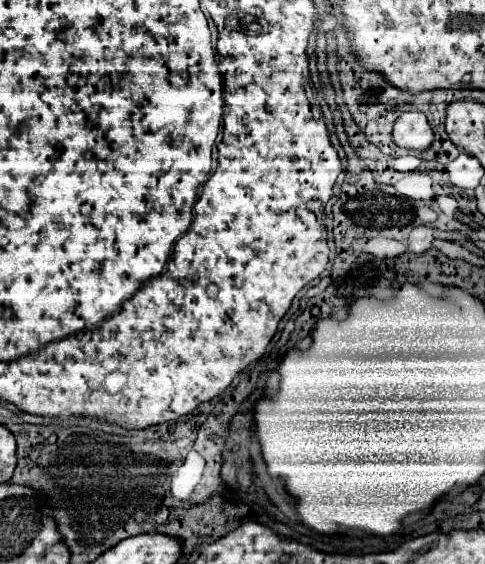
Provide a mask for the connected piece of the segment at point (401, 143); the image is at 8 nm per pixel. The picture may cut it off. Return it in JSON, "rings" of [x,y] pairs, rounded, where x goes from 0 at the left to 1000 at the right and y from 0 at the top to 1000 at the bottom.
{"rings":[[[866,197],[829,200],[812,218],[808,243],[821,261],[854,264],[854,268],[874,268],[895,250],[895,236],[891,236],[874,200],[866,200]]]}

